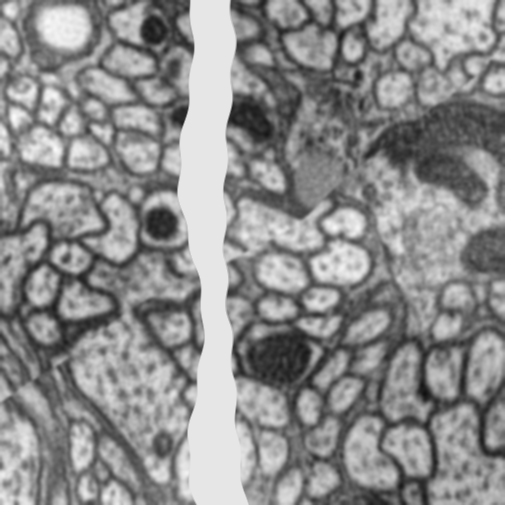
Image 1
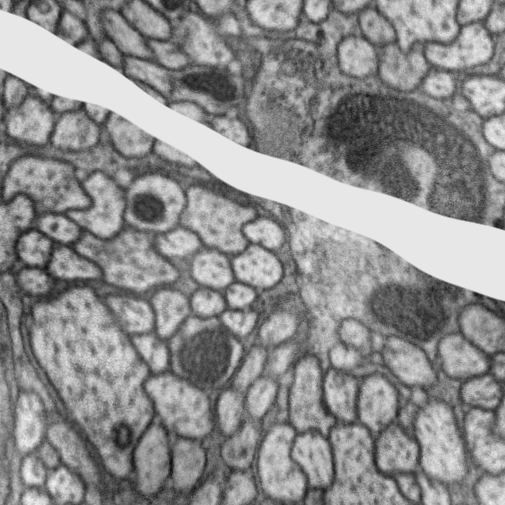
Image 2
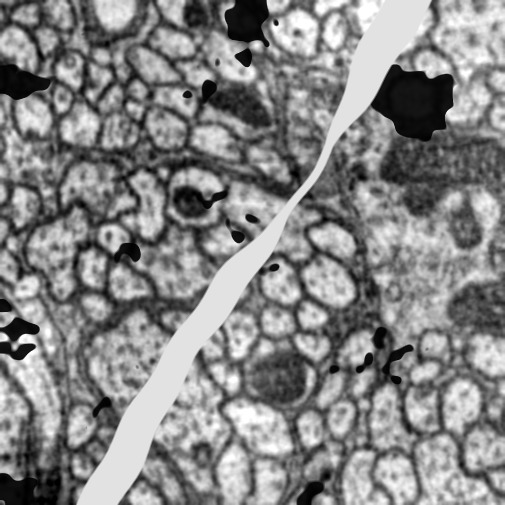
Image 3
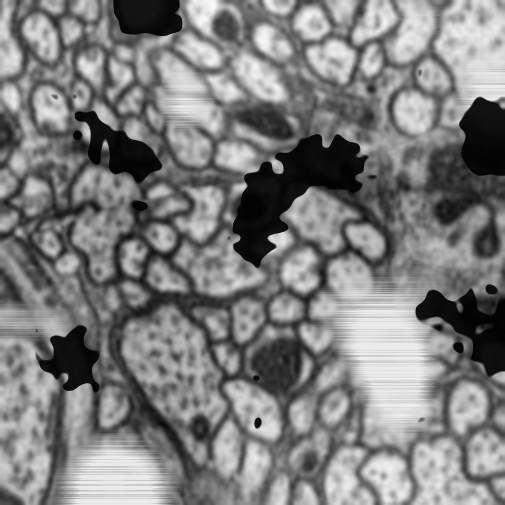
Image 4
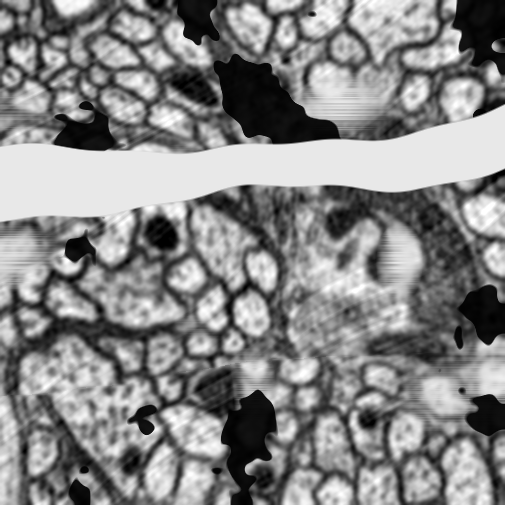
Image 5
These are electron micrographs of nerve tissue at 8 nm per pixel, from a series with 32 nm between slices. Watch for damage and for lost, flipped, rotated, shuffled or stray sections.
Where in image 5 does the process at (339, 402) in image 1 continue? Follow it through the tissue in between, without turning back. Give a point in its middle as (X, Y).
(287, 422)

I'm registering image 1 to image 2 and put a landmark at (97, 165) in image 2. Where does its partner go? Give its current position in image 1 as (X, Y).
(112, 185)

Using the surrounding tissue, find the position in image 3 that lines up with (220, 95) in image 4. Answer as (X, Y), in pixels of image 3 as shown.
(196, 81)

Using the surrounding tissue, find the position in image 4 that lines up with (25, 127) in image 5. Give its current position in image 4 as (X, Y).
(95, 170)

